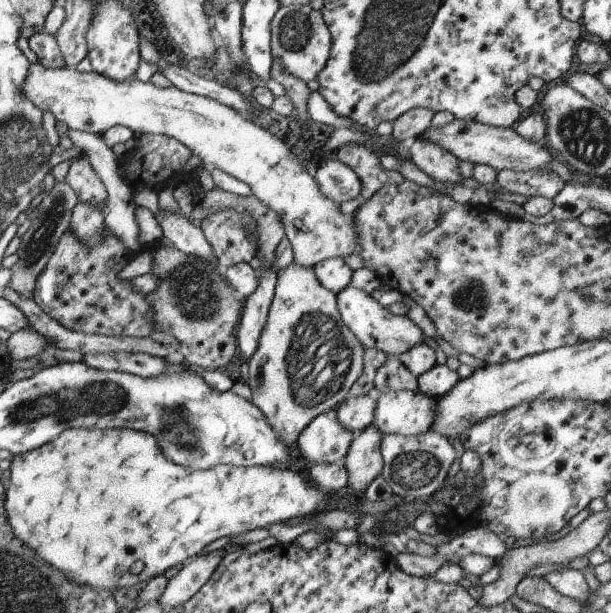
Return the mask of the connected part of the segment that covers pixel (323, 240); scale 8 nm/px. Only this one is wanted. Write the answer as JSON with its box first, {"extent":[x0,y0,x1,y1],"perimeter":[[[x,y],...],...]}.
{"extent":[21,61,356,269],"perimeter":[[[37,61],[28,65],[21,88],[24,97],[32,105],[36,105],[40,111],[52,113],[55,121],[64,123],[67,129],[86,131],[99,136],[114,125],[123,125],[132,131],[133,137],[141,137],[143,134],[172,137],[190,150],[193,157],[198,157],[205,168],[220,169],[226,175],[246,183],[250,187],[250,193],[278,215],[284,236],[293,253],[292,263],[298,267],[312,269],[322,260],[344,258],[356,253],[356,233],[352,227],[351,216],[342,215],[340,209],[320,193],[314,178],[300,166],[280,136],[270,134],[252,121],[244,119],[238,111],[218,101],[183,92],[174,86],[159,88],[136,78],[132,81],[114,81],[96,72],[78,72],[75,68],[45,68]]]}

